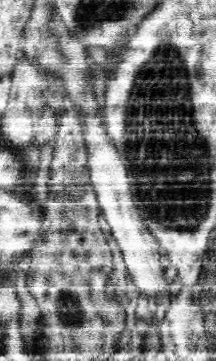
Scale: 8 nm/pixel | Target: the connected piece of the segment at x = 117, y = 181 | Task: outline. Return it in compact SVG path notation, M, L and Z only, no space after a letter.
M87 111L87 125L91 123L91 127L85 131L87 133L85 136L89 141L87 143L89 144L89 172L91 172L91 180L95 186L98 203L105 209L111 231L117 233L117 237L119 237L119 247L123 251L127 271L133 277L139 293L143 293L147 299L155 301L157 305L163 305L169 309L171 301L173 301L173 293L171 293L169 281L165 277L165 267L161 265L159 245L157 245L155 237L147 231L147 227L143 225L143 221L135 209L125 166L118 160L118 153L113 151L113 144L107 143L109 137L105 133L105 129L99 127L101 119L97 119L99 115L95 115L95 113L98 111Z

